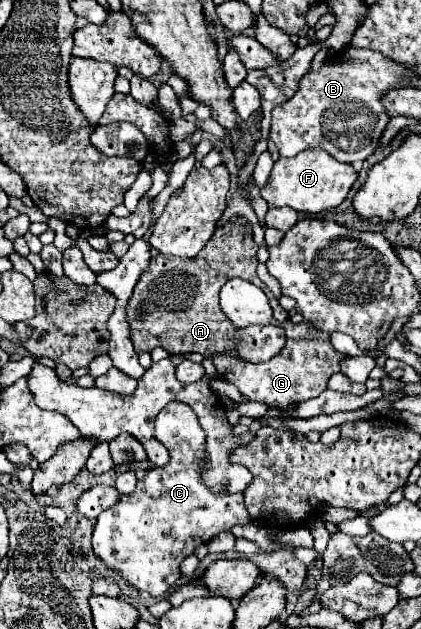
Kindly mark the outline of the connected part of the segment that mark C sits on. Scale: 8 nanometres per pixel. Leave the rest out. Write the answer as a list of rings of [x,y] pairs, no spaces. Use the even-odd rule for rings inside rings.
[[[172,401],[156,417],[156,439],[168,449],[170,463],[150,469],[130,495],[122,495],[110,511],[96,519],[92,549],[138,591],[162,597],[180,577],[180,563],[202,543],[234,525],[250,523],[244,497],[214,495],[200,477],[204,431],[186,403]]]

